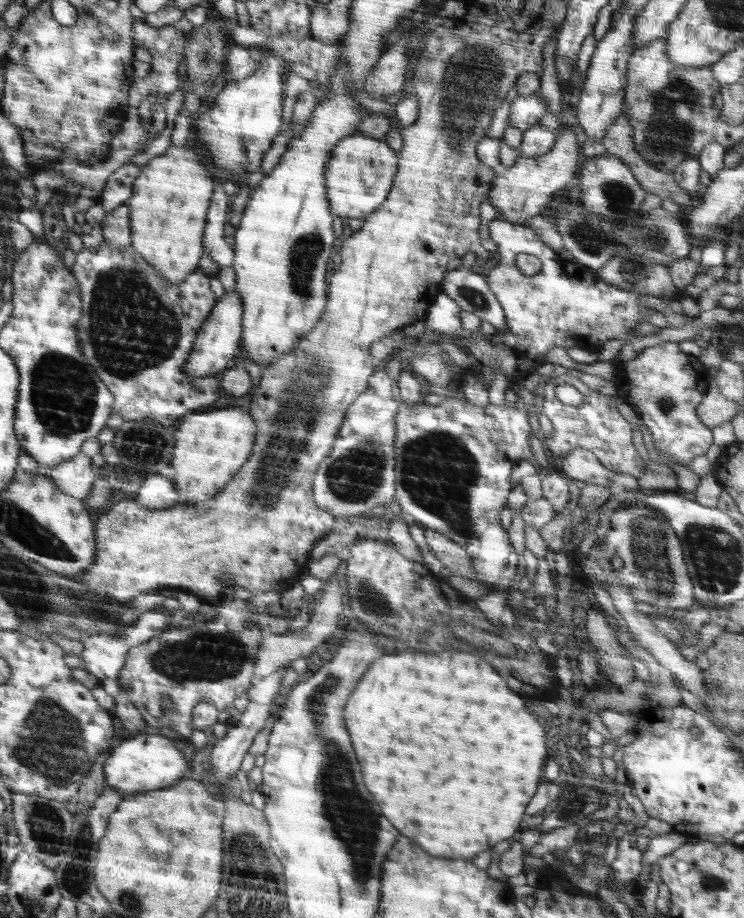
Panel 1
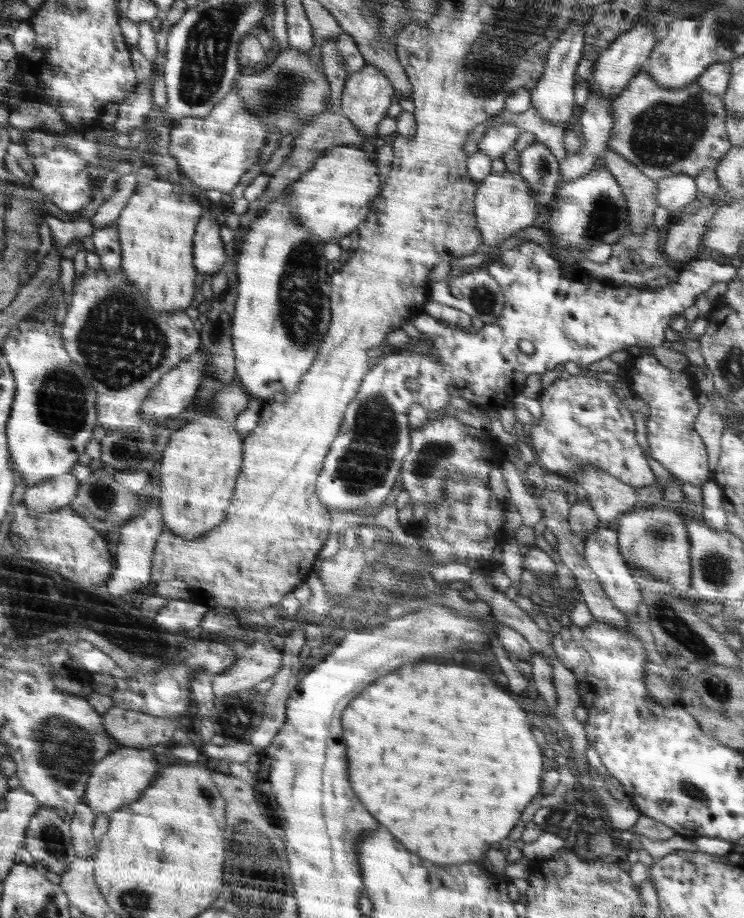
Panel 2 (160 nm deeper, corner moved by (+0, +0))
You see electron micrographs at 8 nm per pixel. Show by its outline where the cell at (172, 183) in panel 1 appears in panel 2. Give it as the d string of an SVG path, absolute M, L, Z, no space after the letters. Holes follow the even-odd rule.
M155 177L149 182L137 184L137 189L115 222L121 246L121 270L128 275L129 282L138 288L140 295L146 297L146 303L154 308L154 313L174 313L174 310L187 309L194 300L197 272L193 265L193 238L202 217L202 208L204 206L194 192L182 186L176 188L172 182Z

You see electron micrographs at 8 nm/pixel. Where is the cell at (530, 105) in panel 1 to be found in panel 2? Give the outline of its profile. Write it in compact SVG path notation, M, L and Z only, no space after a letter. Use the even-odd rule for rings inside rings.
M500 124L491 127L479 140L477 149L492 159L501 158L517 142L517 139L521 136L520 132L521 130L513 124Z

